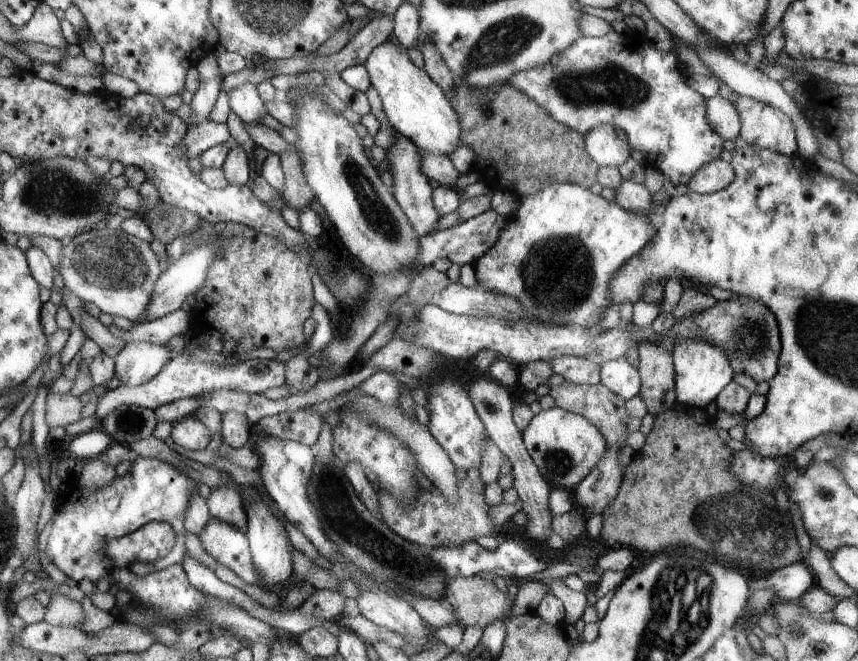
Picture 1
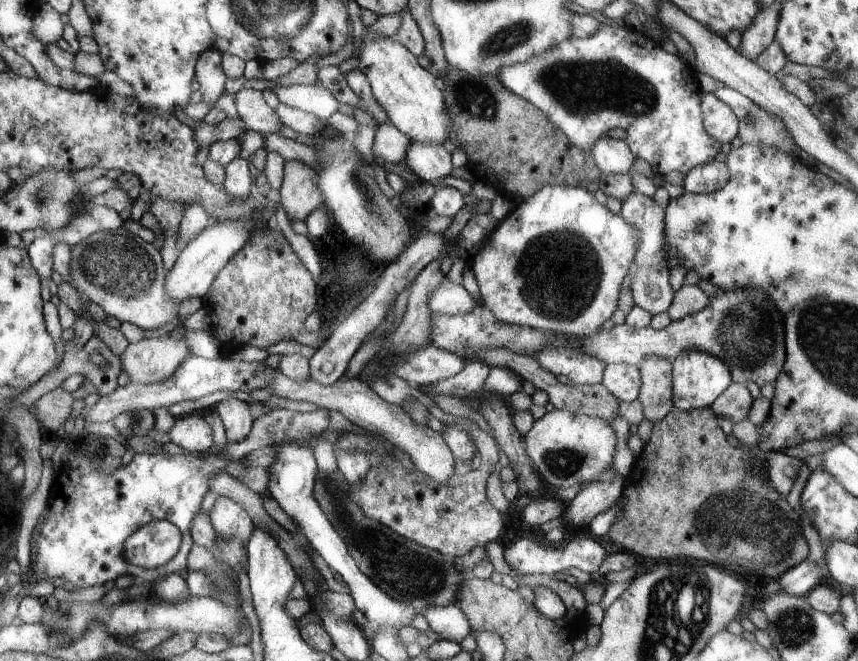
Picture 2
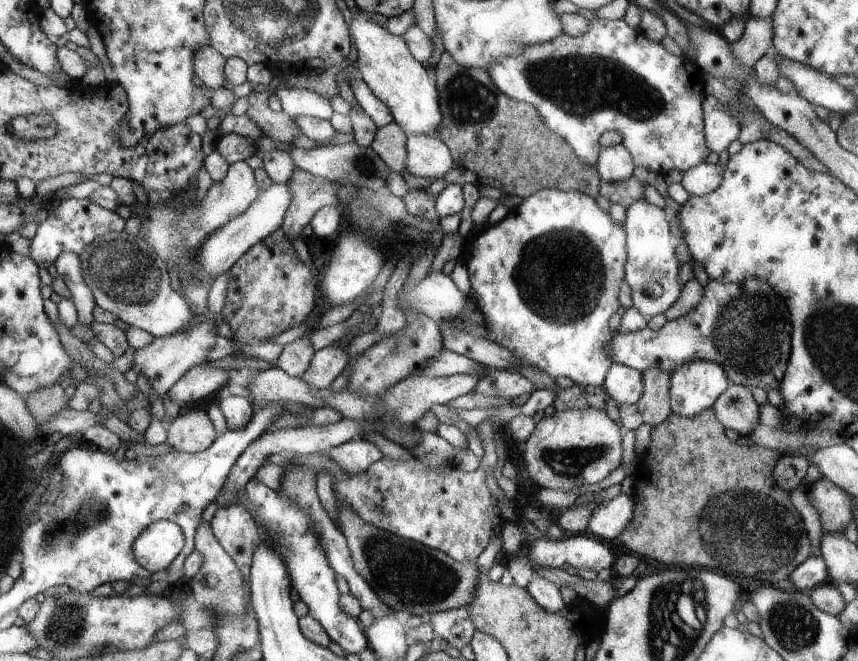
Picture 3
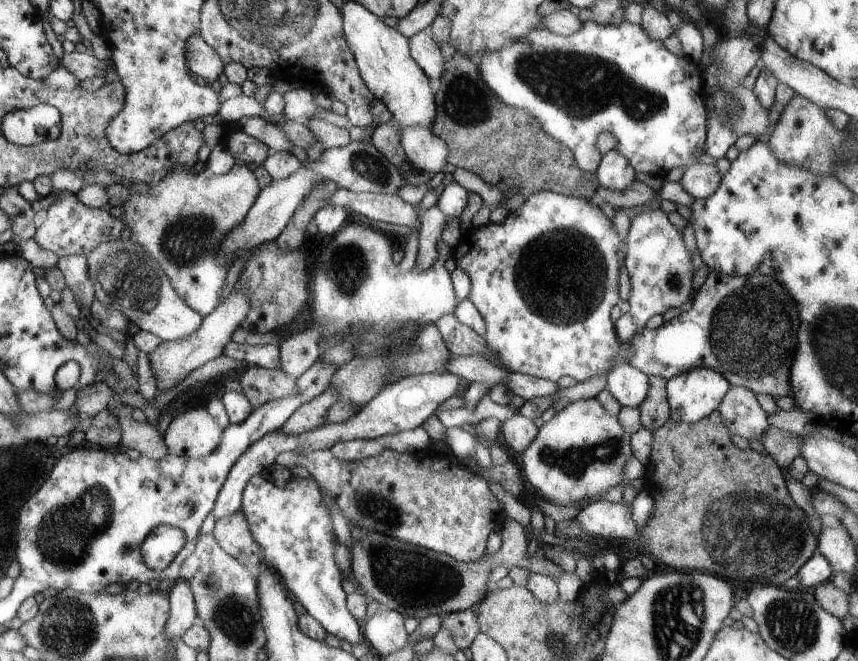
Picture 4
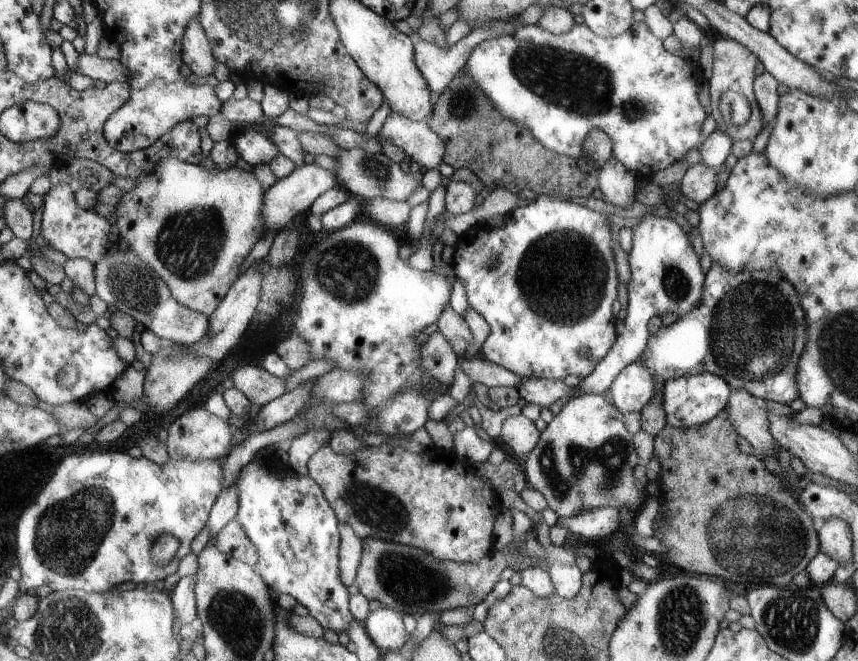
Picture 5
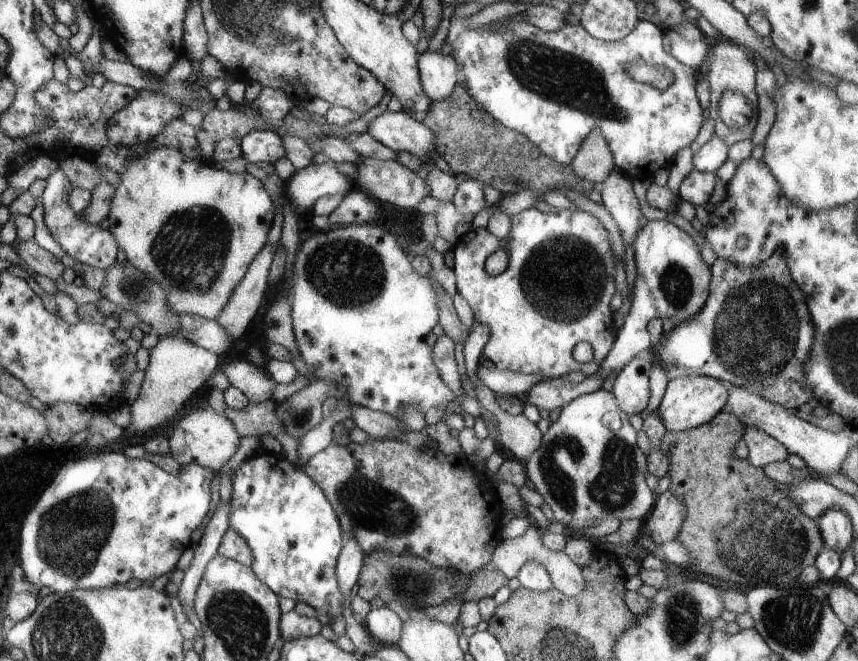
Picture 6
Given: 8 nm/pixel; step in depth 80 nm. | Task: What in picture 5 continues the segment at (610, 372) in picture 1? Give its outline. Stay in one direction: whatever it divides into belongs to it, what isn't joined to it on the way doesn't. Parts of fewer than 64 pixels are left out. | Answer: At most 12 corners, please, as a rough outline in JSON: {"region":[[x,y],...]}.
{"region":[[641,360],[610,385],[621,412],[640,411],[655,392]]}

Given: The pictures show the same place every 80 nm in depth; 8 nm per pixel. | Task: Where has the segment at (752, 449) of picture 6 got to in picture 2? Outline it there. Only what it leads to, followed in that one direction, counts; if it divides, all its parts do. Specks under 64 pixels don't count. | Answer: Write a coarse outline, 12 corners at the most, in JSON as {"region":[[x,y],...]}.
{"region":[[730,383],[709,406],[734,424],[748,419],[754,399],[744,383]]}

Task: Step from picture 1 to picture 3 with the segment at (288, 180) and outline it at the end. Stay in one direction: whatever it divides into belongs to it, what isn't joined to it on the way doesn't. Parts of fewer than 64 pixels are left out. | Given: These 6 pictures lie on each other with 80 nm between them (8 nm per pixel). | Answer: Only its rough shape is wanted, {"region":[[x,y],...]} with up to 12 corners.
{"region":[[296,168],[281,227],[293,241],[318,209],[337,205],[337,186]]}

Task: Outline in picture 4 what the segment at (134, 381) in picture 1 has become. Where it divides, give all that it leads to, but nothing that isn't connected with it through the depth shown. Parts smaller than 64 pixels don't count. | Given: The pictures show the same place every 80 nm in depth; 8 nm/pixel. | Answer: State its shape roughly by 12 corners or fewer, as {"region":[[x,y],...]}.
{"region":[[234,290],[196,333],[148,354],[159,392],[223,354],[250,302]]}

